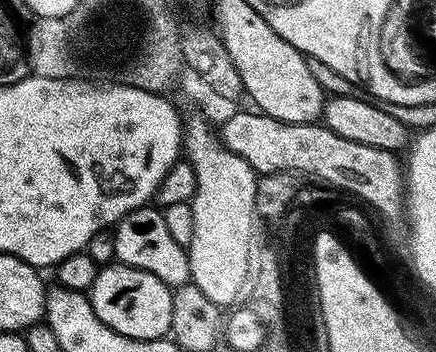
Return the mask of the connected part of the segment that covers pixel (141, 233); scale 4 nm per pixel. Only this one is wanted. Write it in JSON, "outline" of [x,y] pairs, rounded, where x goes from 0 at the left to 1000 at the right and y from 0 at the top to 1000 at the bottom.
{"outline":[[[360,588],[303,597],[282,625],[271,628],[259,656],[261,739],[268,747],[291,750],[312,767],[339,767],[339,778],[358,778],[367,801],[392,813],[415,813],[436,795],[436,719],[394,676],[374,605]]]}

